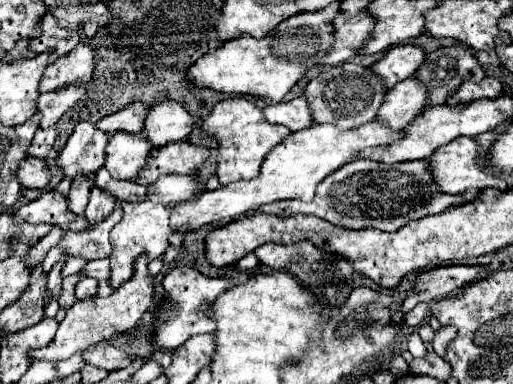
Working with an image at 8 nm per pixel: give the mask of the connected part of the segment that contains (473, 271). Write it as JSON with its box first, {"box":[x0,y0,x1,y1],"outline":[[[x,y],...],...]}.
{"box":[394,265,486,323],"outline":[[[450,265],[450,267],[438,267],[438,269],[420,273],[414,281],[414,287],[418,289],[418,293],[404,299],[402,309],[394,313],[394,321],[400,323],[402,315],[414,309],[414,305],[418,305],[420,301],[430,303],[430,301],[440,301],[444,297],[450,297],[454,295],[454,291],[472,285],[484,273],[486,273],[484,265],[472,265],[472,267],[470,265]]]}

